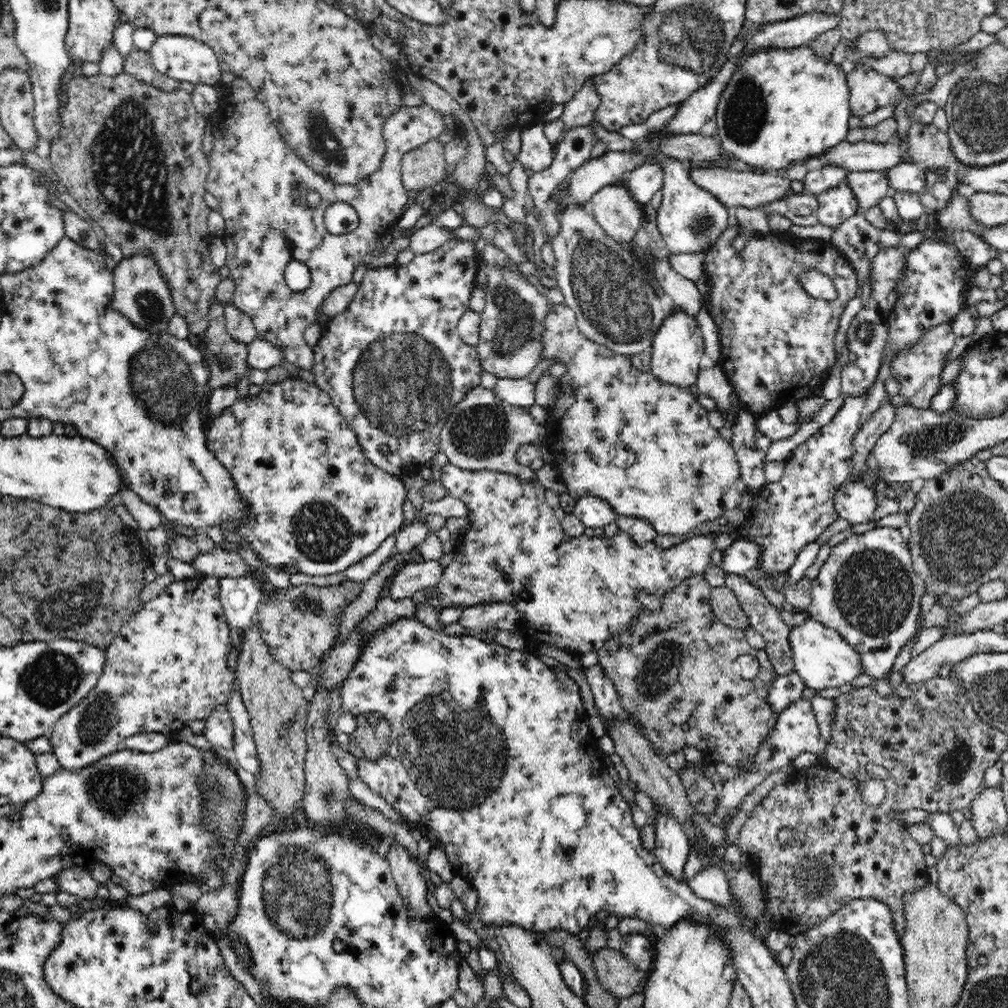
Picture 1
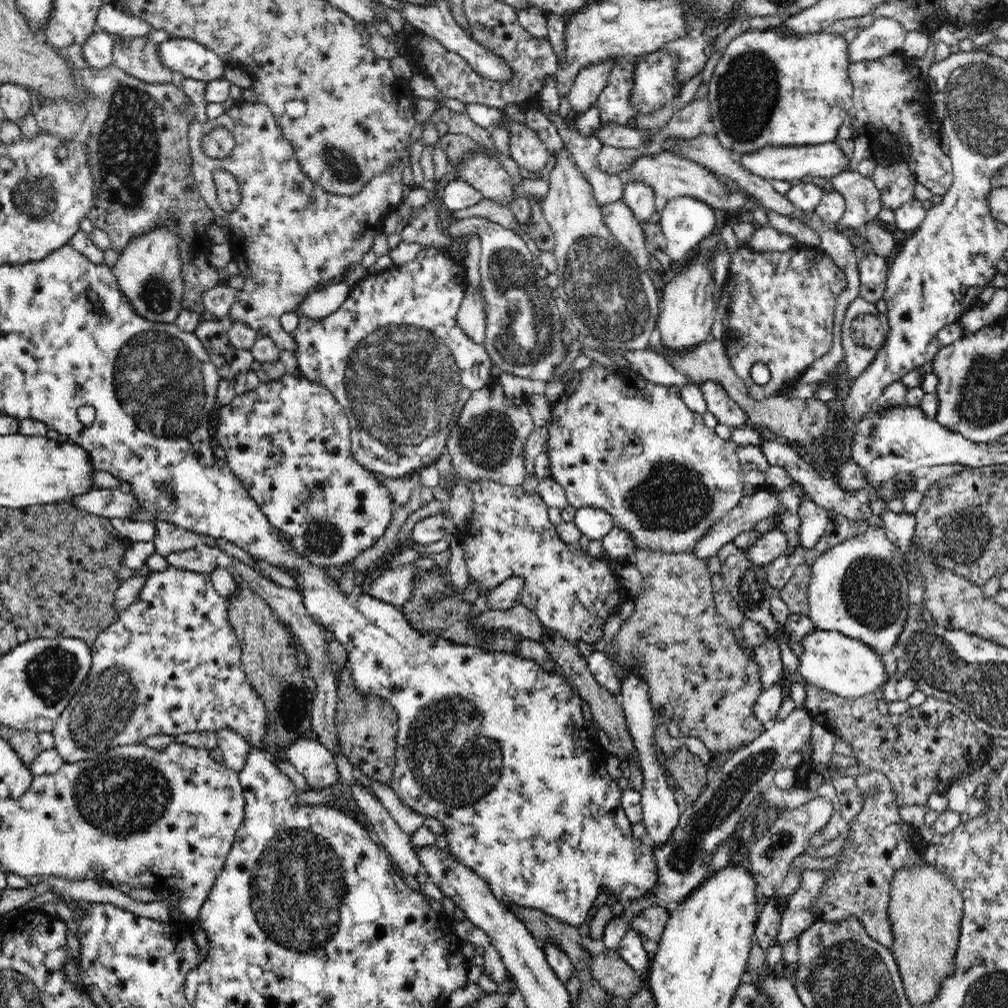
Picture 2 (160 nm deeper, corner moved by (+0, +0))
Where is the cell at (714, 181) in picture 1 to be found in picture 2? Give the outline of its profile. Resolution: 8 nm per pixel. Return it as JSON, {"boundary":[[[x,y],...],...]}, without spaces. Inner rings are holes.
{"boundary":[[[663,150],[655,155],[640,155],[631,162],[631,167],[625,170],[625,175],[631,182],[645,182],[646,186],[653,188],[655,211],[659,214],[667,202],[681,195],[691,195],[692,198],[700,199],[719,211],[721,215],[730,210],[741,211],[748,200],[742,193],[730,192],[728,186],[726,188],[726,184],[718,181],[716,175],[706,167],[684,157],[678,157],[670,151]]]}

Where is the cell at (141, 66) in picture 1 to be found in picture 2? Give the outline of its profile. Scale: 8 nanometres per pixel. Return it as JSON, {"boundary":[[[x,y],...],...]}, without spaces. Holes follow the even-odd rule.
{"boundary":[[[146,36],[113,39],[113,60],[119,70],[144,83],[172,83],[173,71],[165,69],[157,56],[158,43]]]}

